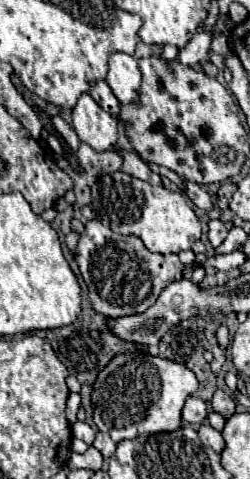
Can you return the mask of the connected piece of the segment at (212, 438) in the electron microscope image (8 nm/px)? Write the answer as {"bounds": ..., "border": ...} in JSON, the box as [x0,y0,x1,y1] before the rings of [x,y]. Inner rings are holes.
{"bounds":[198,424,224,454],"border":[[[202,424],[202,426],[198,428],[198,436],[200,436],[202,444],[204,444],[204,446],[210,446],[214,452],[220,454],[220,452],[224,450],[224,438],[222,438],[222,434],[220,434],[218,430],[214,430],[212,426]]]}

